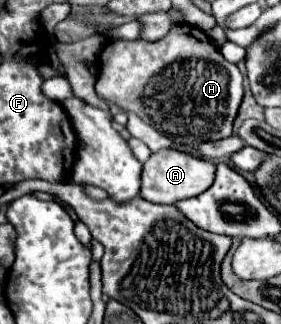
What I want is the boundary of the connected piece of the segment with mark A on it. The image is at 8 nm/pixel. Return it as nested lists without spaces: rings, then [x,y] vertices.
[[[161,149],[151,153],[151,157],[143,165],[141,173],[141,197],[151,203],[177,203],[181,199],[195,197],[211,187],[215,179],[215,163],[191,157],[187,153],[179,153],[175,149]]]

